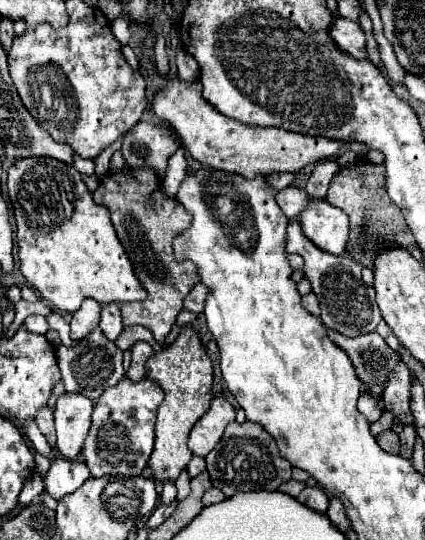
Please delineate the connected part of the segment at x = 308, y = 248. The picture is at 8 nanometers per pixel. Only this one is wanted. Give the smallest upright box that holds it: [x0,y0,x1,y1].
[286,220,380,336]

